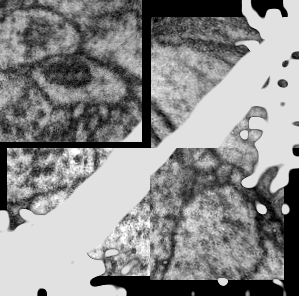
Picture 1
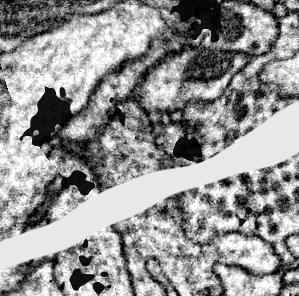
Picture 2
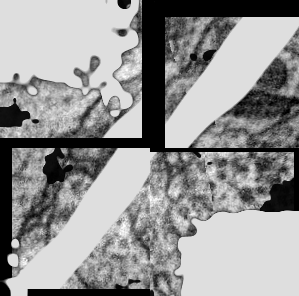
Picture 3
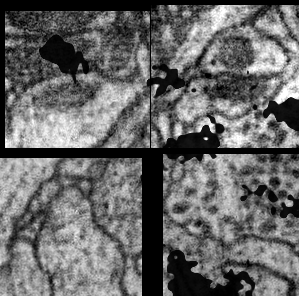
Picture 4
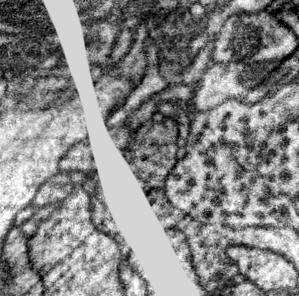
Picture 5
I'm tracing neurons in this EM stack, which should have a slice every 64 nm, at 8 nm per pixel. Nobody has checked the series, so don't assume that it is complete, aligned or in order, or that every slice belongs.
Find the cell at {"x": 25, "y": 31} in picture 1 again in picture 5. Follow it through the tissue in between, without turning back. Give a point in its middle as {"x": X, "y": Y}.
{"x": 251, "y": 39}

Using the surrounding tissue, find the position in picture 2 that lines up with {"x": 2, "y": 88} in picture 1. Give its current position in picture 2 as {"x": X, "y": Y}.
{"x": 263, "y": 74}

